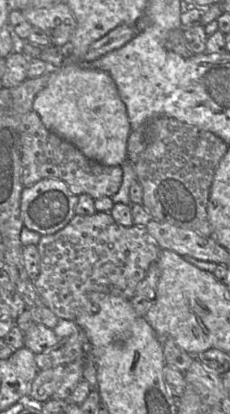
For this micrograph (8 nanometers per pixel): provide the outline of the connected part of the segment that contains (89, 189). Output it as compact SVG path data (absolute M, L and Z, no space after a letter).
M34 110L22 118L20 136L22 145L21 181L24 187L30 187L45 178L60 179L67 184L74 195L87 194L94 200L112 197L120 189L123 180L122 165L106 166L88 159L73 144L50 132Z

